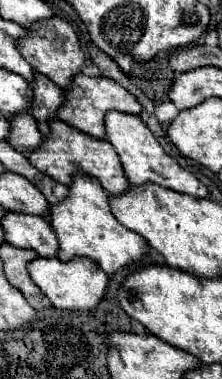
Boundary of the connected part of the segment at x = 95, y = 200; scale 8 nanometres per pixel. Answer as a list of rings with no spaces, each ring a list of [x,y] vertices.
[[[74,173],[70,193],[64,201],[50,205],[50,225],[58,237],[58,259],[68,261],[76,255],[94,259],[106,273],[116,273],[118,269],[130,265],[146,253],[148,243],[134,231],[126,229],[116,221],[108,207],[108,193],[102,189],[100,181],[86,173]]]

